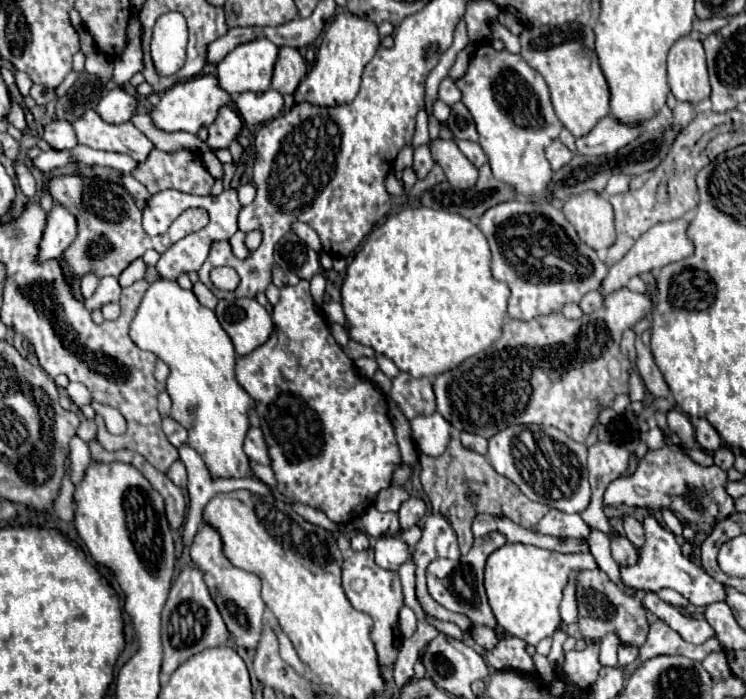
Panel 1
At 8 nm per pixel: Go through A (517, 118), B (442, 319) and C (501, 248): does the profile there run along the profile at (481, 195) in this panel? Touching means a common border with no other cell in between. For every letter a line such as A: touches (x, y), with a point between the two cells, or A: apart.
A: touches (501, 180)
B: touches (449, 212)
C: touches (496, 204)

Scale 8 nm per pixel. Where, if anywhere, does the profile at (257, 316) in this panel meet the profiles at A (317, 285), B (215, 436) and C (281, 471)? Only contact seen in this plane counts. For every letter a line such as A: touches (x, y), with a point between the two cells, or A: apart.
A: apart
B: touches (225, 332)
C: touches (265, 341)

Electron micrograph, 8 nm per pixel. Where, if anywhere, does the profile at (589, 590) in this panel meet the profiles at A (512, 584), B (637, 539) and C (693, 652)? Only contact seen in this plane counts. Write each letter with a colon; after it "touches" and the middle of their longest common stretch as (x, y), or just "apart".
A: touches (584, 570)
B: apart
C: touches (647, 636)

